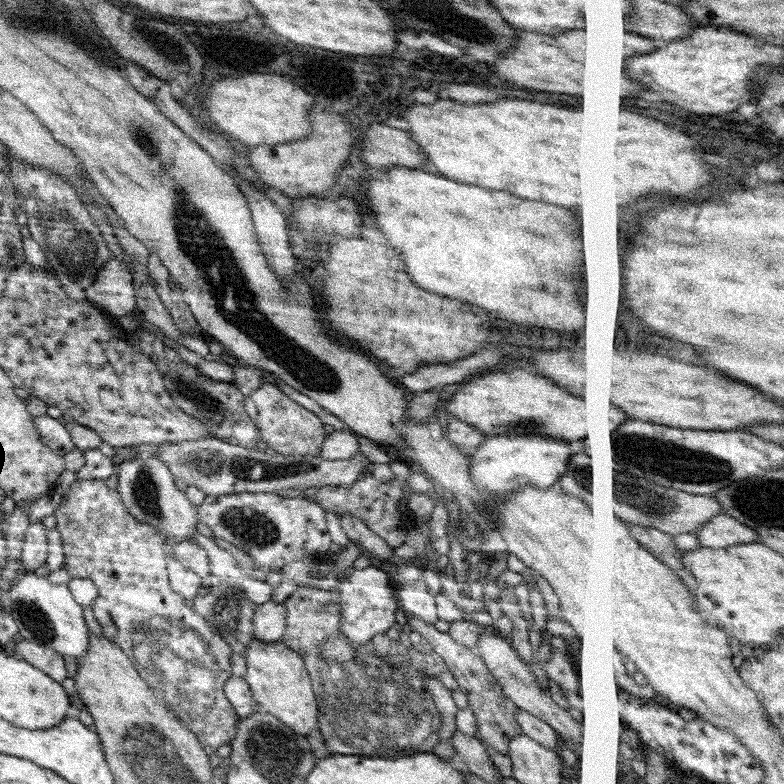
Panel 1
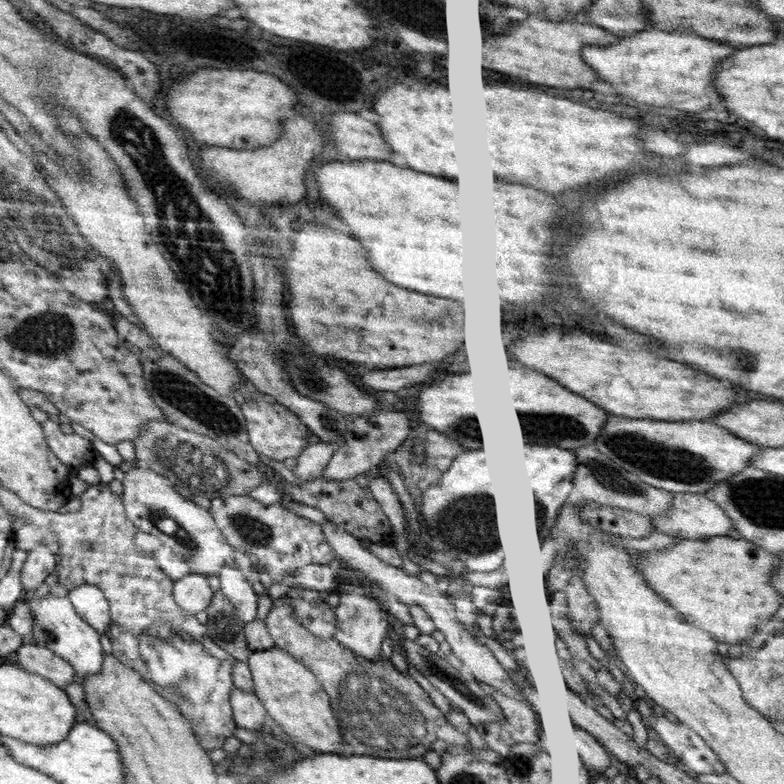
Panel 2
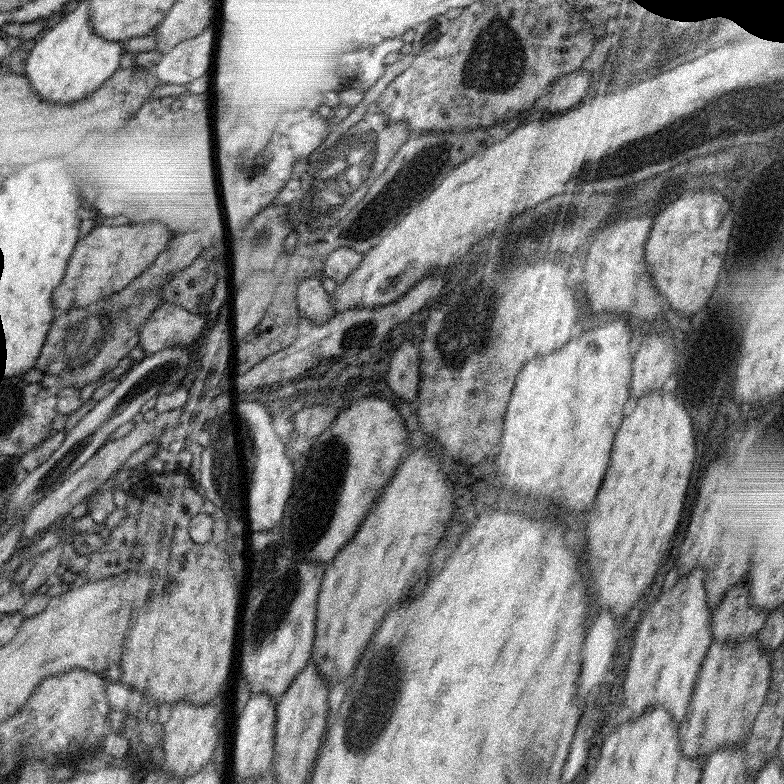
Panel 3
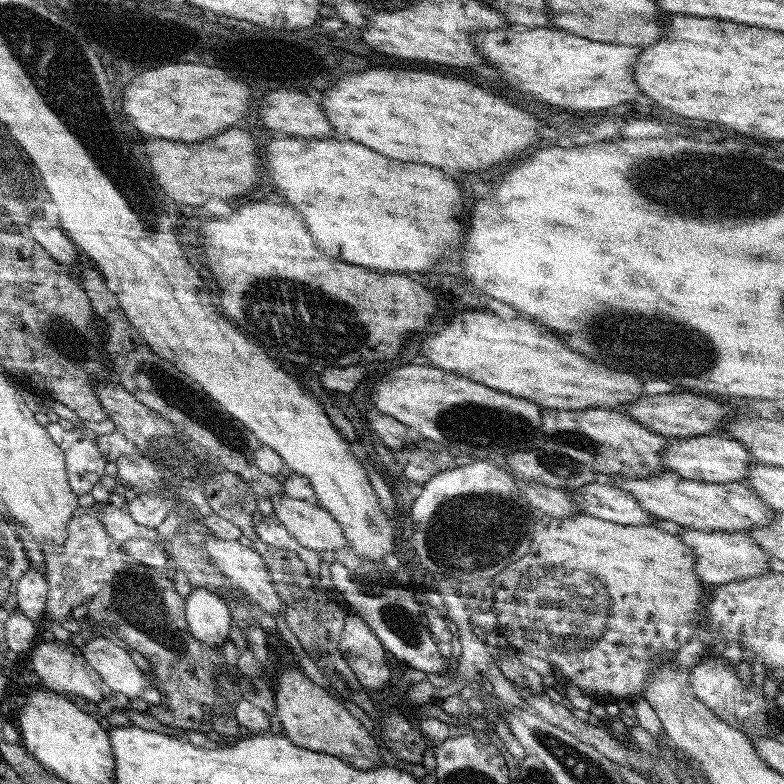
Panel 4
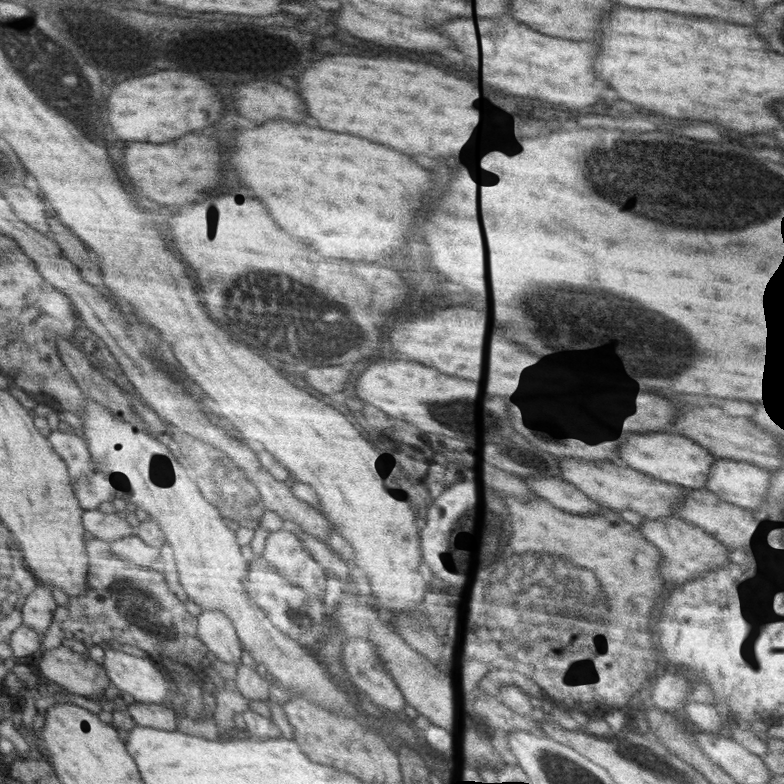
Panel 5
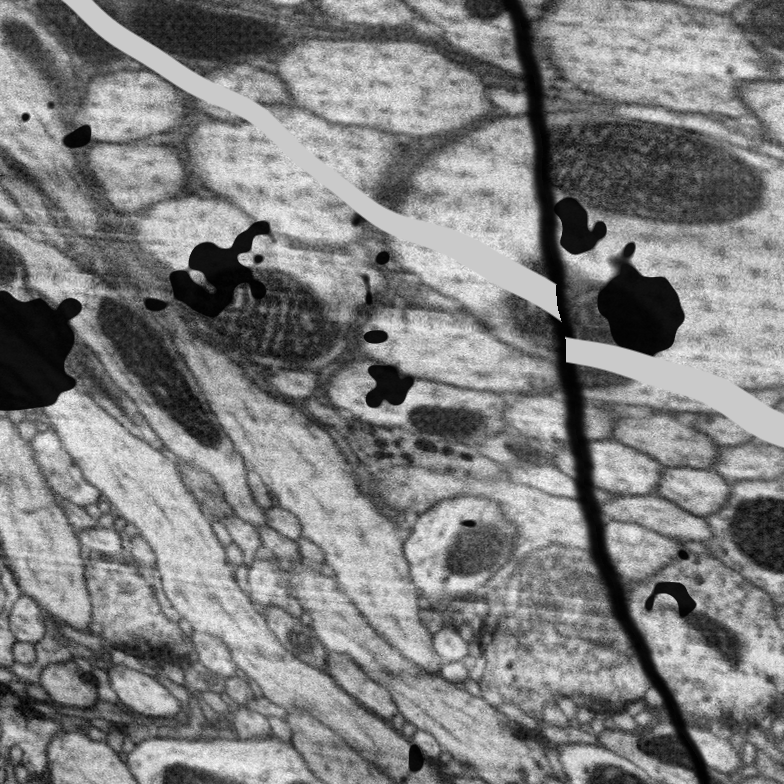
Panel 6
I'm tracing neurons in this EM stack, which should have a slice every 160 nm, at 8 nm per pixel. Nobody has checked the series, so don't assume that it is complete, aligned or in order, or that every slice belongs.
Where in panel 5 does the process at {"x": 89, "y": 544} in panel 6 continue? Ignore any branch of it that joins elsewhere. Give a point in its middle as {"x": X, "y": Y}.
{"x": 132, "y": 550}

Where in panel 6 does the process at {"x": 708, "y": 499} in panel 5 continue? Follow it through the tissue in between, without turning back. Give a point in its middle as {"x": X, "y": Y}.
{"x": 662, "y": 516}

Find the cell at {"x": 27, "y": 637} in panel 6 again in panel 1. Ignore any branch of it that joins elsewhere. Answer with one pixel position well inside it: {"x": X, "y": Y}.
{"x": 35, "y": 548}

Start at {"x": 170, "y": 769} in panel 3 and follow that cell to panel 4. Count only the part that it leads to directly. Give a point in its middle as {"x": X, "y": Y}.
{"x": 724, "y": 557}

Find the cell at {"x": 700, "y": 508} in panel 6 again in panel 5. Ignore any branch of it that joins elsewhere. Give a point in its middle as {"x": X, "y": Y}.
{"x": 741, "y": 484}

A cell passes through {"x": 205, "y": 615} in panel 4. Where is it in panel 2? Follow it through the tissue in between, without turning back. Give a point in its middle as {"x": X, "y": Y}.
{"x": 194, "y": 593}

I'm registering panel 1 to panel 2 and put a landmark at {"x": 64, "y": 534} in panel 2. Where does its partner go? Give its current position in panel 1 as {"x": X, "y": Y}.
{"x": 57, "y": 533}

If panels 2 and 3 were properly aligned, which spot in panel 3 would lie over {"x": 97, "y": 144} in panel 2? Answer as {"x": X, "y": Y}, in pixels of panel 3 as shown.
{"x": 672, "y": 147}

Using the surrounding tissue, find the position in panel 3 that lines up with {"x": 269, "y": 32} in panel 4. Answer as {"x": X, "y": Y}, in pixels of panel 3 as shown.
{"x": 748, "y": 317}

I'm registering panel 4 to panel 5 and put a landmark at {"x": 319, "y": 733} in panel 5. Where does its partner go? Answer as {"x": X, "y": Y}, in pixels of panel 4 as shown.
{"x": 309, "y": 725}

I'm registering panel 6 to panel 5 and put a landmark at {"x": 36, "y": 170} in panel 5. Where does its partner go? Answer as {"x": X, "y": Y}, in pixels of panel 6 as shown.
{"x": 34, "y": 173}

